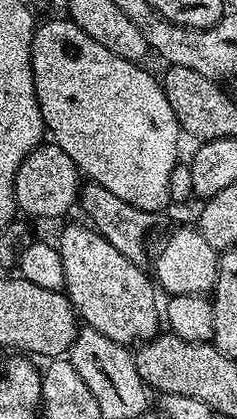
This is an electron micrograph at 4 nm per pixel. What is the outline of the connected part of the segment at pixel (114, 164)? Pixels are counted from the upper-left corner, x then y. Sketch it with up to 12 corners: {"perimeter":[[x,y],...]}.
{"perimeter":[[68,17],[35,26],[49,138],[89,182],[169,208],[161,82]]}

